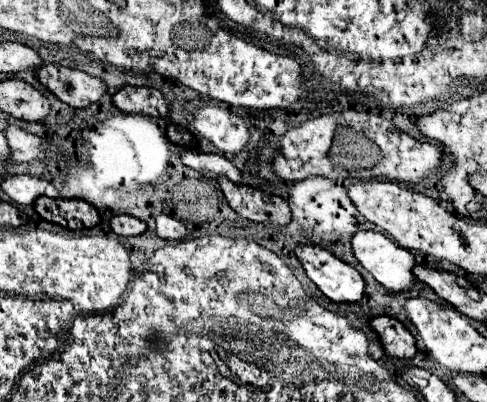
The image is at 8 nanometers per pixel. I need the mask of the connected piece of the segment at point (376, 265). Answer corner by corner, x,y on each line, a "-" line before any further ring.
356,232
352,236
352,250
364,270
368,270
384,288
400,292
414,286
414,256
406,248
388,240
382,232

